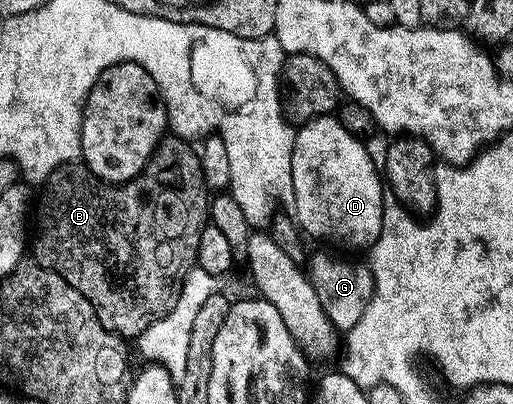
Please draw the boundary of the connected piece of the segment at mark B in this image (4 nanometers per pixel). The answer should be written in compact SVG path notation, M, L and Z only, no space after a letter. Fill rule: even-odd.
M167 134L142 172L124 184L99 180L82 162L62 164L42 181L33 204L29 252L34 263L53 270L93 306L101 326L124 338L145 332L152 321L175 308L184 277L196 263L203 225L209 220L209 189L203 179L196 149L186 139Z

